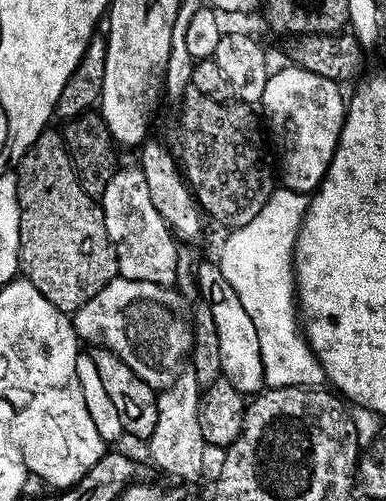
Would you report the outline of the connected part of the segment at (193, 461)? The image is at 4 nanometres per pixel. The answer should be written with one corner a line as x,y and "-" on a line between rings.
184,368
169,384
169,388
158,391
157,400
157,428
153,428
150,438
146,439
145,446
151,453
151,458
167,474
176,474
187,482
200,481
203,478
201,468
201,454
206,442
203,441
201,424
199,423
199,400
201,387
195,371

